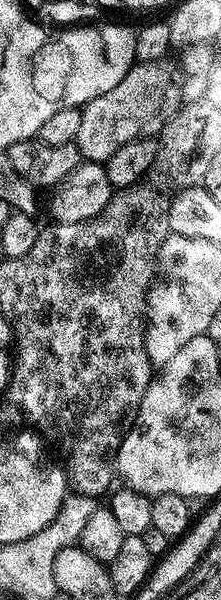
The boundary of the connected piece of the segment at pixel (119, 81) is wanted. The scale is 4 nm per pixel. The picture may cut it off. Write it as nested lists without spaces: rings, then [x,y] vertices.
[[[169,54],[143,59],[131,58],[127,62],[126,68],[111,80],[109,86],[95,90],[94,94],[89,96],[87,103],[90,104],[84,107],[83,120],[73,141],[77,158],[101,161],[104,157],[108,157],[108,153],[112,153],[118,145],[128,141],[130,137],[153,136],[154,131],[160,129],[160,125],[164,125],[164,121],[168,121],[168,115],[178,107],[183,98],[181,82],[183,83],[183,80],[180,78],[178,64]]]

